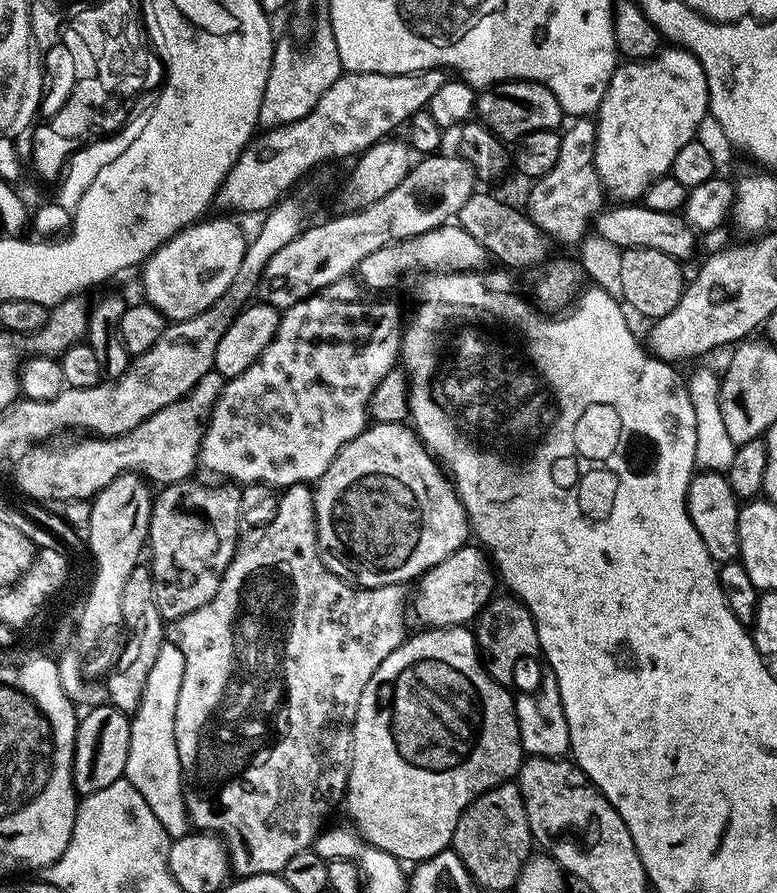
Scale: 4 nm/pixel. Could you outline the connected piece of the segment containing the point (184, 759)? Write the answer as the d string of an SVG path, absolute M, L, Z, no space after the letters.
M295 484L283 489L279 493L278 503L282 505L282 516L286 516L286 522L282 522L286 528L282 550L270 552L260 548L245 550L243 546L237 547L236 557L222 574L218 594L214 594L206 606L198 606L194 614L186 614L171 621L166 628L166 640L182 650L185 659L182 688L178 693L178 706L174 715L174 738L177 739L178 762L181 763L183 776L185 810L193 829L219 836L224 841L231 871L237 877L283 873L286 862L290 862L294 854L307 852L315 845L317 836L326 824L324 815L339 800L341 803L345 799L348 790L348 775L352 765L352 723L358 714L358 702L362 702L362 690L366 690L366 682L370 682L374 670L378 670L382 661L394 654L394 650L398 650L398 646L405 640L404 615L408 616L410 612L410 592L405 585L357 588L326 570L320 557L320 547L316 545L316 519L312 488L309 485Z

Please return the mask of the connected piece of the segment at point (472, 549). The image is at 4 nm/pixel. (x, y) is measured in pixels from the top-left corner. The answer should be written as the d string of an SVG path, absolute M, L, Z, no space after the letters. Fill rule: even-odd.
M467 544L450 554L449 558L443 559L437 566L431 567L419 577L412 596L412 612L418 616L421 625L427 627L461 627L475 621L488 601L493 599L498 588L498 573L485 549L476 544Z

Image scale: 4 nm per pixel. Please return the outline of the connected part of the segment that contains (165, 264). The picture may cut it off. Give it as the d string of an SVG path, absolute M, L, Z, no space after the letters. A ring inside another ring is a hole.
M209 218L201 219L199 222L191 224L189 228L183 228L176 236L171 236L169 240L166 240L163 246L156 252L151 252L148 259L144 261L140 272L140 284L144 287L143 299L150 306L154 306L158 312L161 312L165 318L165 321L175 322L177 320L189 320L194 318L198 314L202 314L207 308L211 308L214 302L218 302L228 293L228 288L234 282L234 274L238 274L238 266L242 266L242 258L244 252L248 249L248 240L244 232L235 224L232 220L208 220Z

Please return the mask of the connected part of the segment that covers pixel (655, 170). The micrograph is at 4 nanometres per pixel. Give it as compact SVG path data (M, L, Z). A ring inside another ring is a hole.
M668 46L663 49L655 58L651 60L628 60L621 63L615 74L610 78L610 86L602 98L600 107L594 113L596 121L596 149L594 150L594 166L598 170L598 178L604 183L604 191L609 197L613 196L616 202L636 202L643 197L644 191L658 178L669 175L674 166L674 158L678 155L678 150L686 146L686 142L697 139L700 123L703 122L704 116L709 115L708 110L708 87L706 86L706 70L702 70L700 60L694 58L686 49L679 46Z

